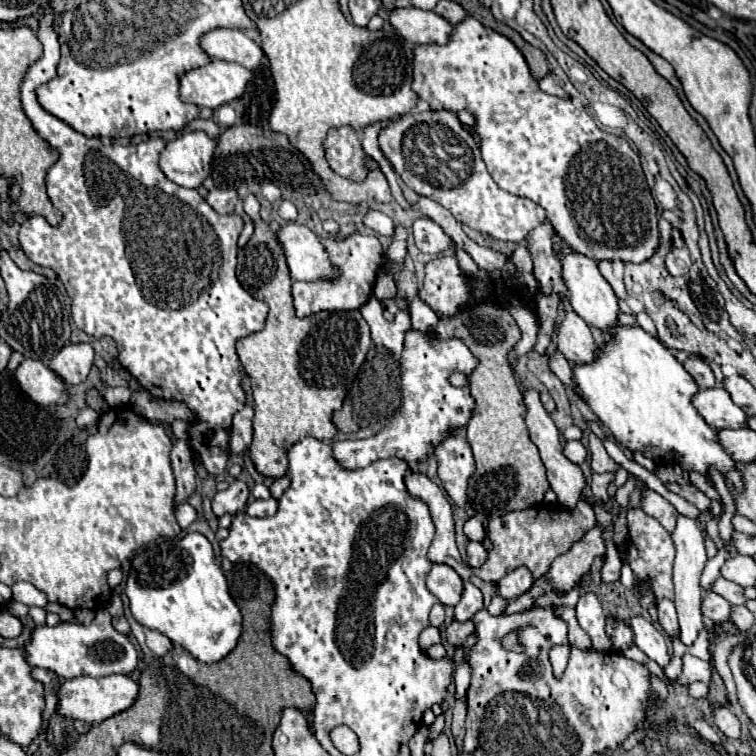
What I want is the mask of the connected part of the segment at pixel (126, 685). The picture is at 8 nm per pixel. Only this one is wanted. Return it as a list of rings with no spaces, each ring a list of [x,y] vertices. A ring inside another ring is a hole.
[[[109,674],[109,676],[101,676],[101,678],[91,678],[91,676],[71,678],[71,680],[61,682],[61,688],[57,692],[55,712],[59,716],[71,718],[71,720],[83,720],[83,722],[95,724],[117,712],[127,710],[133,704],[137,690],[139,690],[137,682],[133,682],[129,676],[123,676],[123,674]]]

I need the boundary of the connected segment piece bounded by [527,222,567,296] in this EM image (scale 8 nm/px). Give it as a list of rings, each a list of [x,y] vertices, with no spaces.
[[[543,222],[527,236],[527,250],[531,254],[533,274],[539,280],[539,284],[543,284],[543,288],[555,288],[559,296],[565,296],[567,288],[563,288],[563,280],[559,276],[559,260],[555,258],[551,240],[553,234],[555,230],[551,228],[551,224]]]

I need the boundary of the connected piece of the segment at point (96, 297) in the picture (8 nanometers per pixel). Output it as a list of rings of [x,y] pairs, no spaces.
[[[45,8],[45,14],[39,22],[39,40],[43,44],[43,56],[31,64],[31,68],[27,70],[25,78],[23,78],[23,86],[21,86],[21,102],[23,102],[23,110],[27,114],[27,118],[31,120],[33,128],[37,130],[37,134],[51,144],[51,148],[55,148],[59,152],[59,160],[49,168],[47,172],[47,178],[45,178],[45,186],[47,186],[47,196],[49,200],[53,202],[55,208],[59,208],[63,212],[63,222],[57,226],[57,228],[51,228],[43,218],[39,216],[31,216],[29,220],[25,220],[21,224],[21,230],[19,230],[19,246],[21,250],[39,266],[47,266],[51,270],[57,272],[59,280],[65,284],[65,290],[71,298],[71,314],[73,314],[73,320],[77,324],[79,330],[87,332],[89,336],[93,338],[101,338],[101,336],[111,336],[117,346],[119,346],[119,362],[121,366],[151,394],[153,400],[167,400],[167,402],[183,402],[191,412],[193,412],[193,420],[189,424],[189,444],[191,444],[191,450],[199,456],[199,462],[203,464],[203,468],[211,474],[211,476],[219,476],[221,472],[225,472],[225,466],[227,466],[227,460],[229,460],[229,430],[231,430],[231,420],[235,416],[235,412],[243,410],[245,406],[245,392],[241,388],[241,378],[245,376],[243,374],[243,368],[239,364],[239,356],[235,352],[235,342],[239,338],[245,338],[253,332],[259,332],[265,324],[265,316],[267,316],[267,304],[251,298],[247,294],[247,290],[243,290],[243,286],[239,284],[237,276],[235,276],[235,266],[237,266],[237,238],[243,230],[243,220],[239,216],[219,216],[201,196],[197,190],[189,190],[189,188],[183,188],[183,186],[177,186],[173,184],[171,180],[167,180],[163,176],[163,172],[159,172],[159,166],[157,166],[157,158],[159,158],[159,152],[165,144],[165,140],[161,138],[151,138],[147,142],[141,142],[137,146],[119,146],[119,144],[105,144],[103,140],[99,138],[87,138],[79,132],[75,132],[71,126],[67,126],[65,122],[61,122],[59,118],[47,114],[39,102],[37,102],[37,96],[35,96],[35,90],[37,86],[41,86],[43,82],[49,82],[53,76],[55,76],[55,68],[57,68],[57,62],[59,62],[59,40],[57,40],[57,34],[53,32],[53,16],[51,16],[51,10]]]

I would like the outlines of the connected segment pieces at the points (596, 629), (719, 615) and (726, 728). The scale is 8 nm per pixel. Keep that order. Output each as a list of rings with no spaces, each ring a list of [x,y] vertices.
[[[587,592],[579,598],[579,604],[575,606],[577,610],[577,620],[581,628],[589,634],[593,648],[597,652],[609,652],[611,650],[611,640],[605,634],[605,614],[601,610],[601,602],[597,600],[595,594]]]
[[[705,592],[703,594],[701,612],[711,622],[715,622],[715,624],[725,622],[727,616],[729,616],[729,610],[731,610],[731,604],[727,600],[723,600],[719,594],[715,594],[715,592]]]
[[[719,706],[713,710],[713,722],[715,726],[727,736],[727,738],[739,738],[741,730],[739,730],[739,720],[735,718],[735,714],[729,710],[729,706]]]

